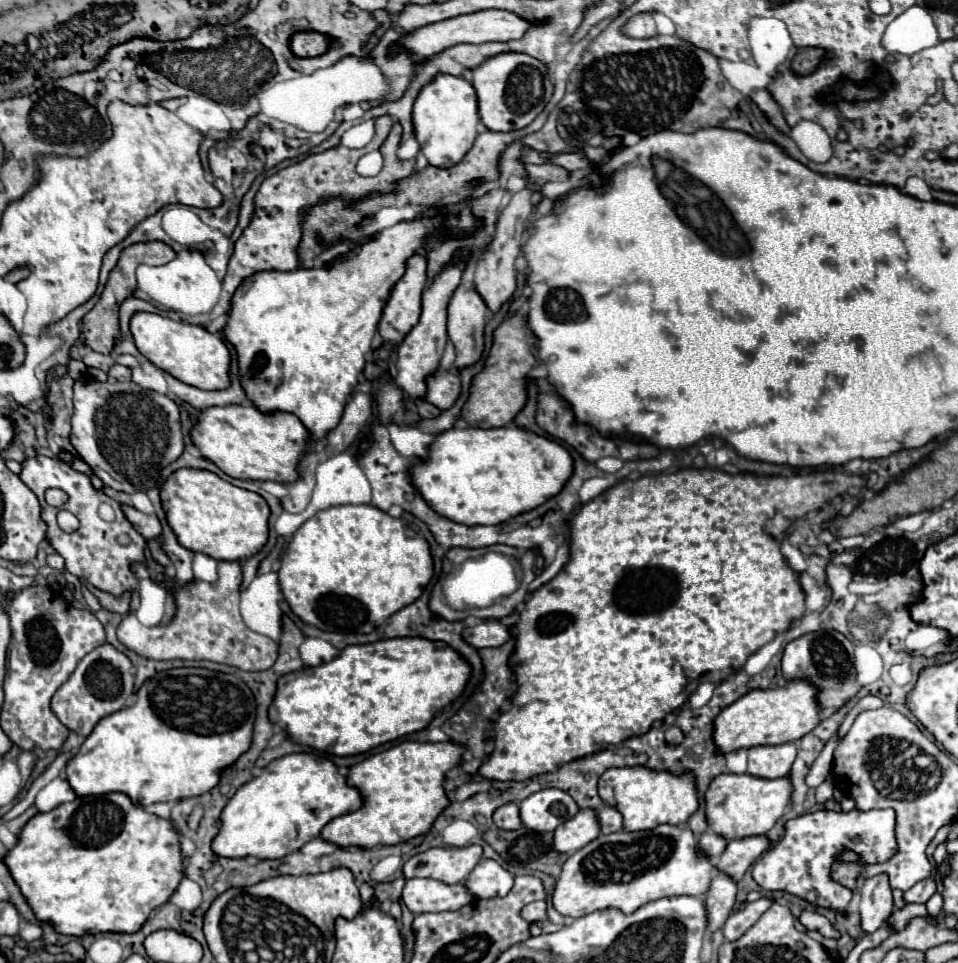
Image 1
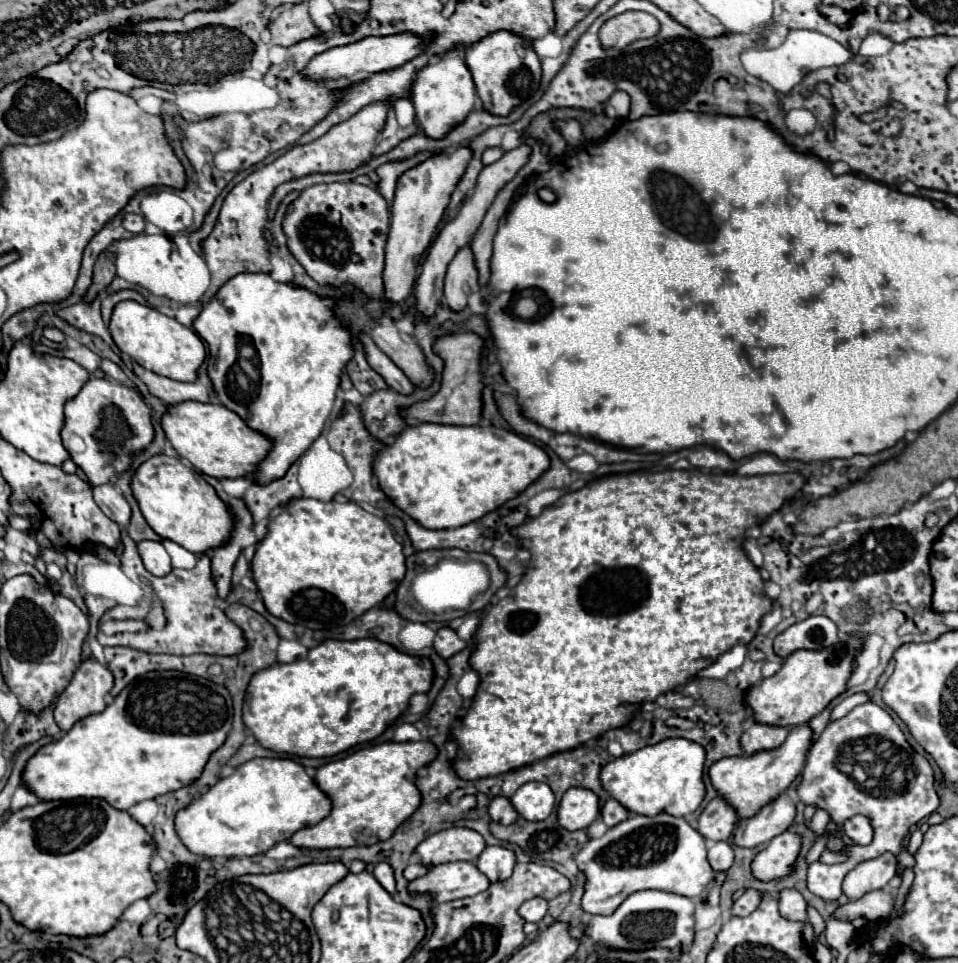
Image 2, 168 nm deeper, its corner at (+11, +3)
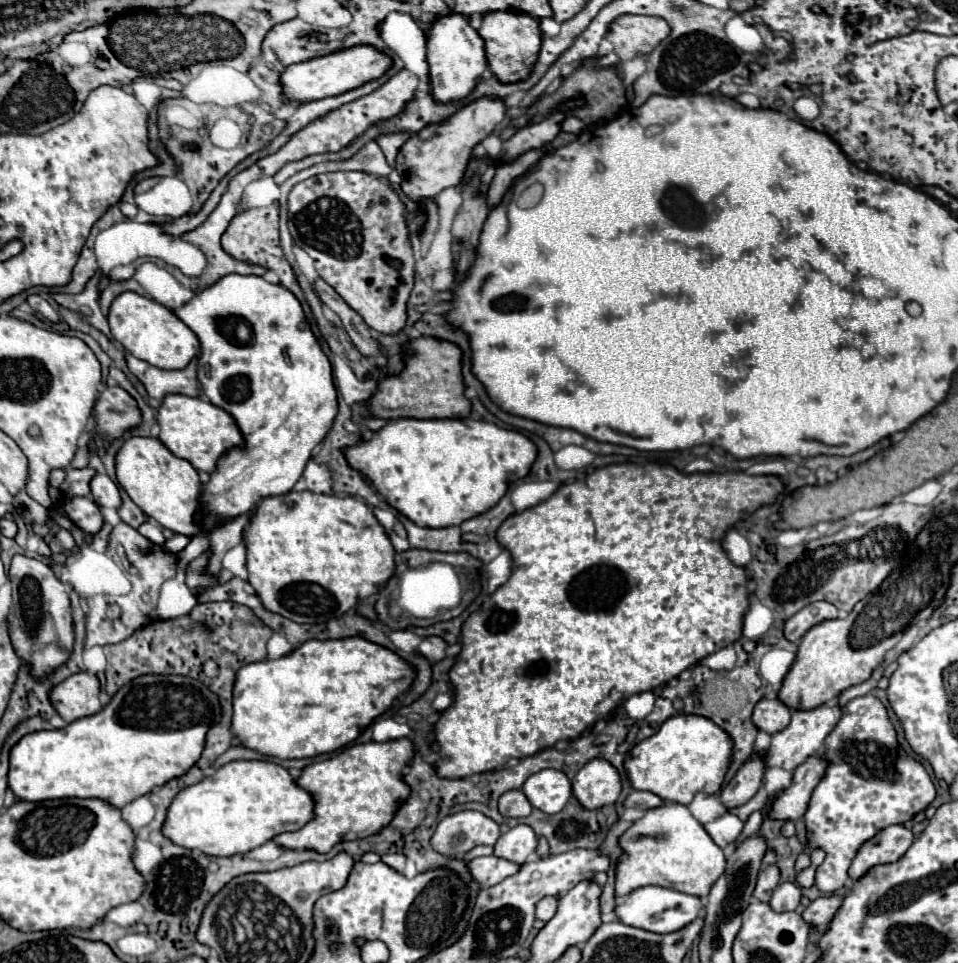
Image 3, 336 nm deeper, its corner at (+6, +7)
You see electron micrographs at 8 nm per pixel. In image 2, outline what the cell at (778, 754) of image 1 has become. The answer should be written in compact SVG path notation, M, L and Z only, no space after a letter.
M748 722L744 726L740 744L744 754L752 756L756 752L764 752L764 750L776 750L784 744L788 736L788 728L780 728L780 726L764 726L764 724L756 724L756 722Z

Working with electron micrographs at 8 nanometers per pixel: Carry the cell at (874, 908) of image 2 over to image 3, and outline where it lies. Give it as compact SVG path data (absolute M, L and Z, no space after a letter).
M821 896L817 900L813 900L801 914L801 918L809 924L809 926L827 926L829 918L833 918L833 914L837 912L837 906L841 906L841 898L843 896Z

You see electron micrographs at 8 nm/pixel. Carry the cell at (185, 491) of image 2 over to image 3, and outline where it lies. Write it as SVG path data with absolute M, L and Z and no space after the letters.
M131 436L129 440L125 440L115 456L115 474L129 498L163 528L189 536L201 532L201 526L193 522L193 512L197 512L199 508L197 498L201 494L197 470L187 460L173 456L157 438Z

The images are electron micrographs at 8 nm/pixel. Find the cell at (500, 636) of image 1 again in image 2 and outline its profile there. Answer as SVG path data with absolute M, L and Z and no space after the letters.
M448 626L440 628L438 634L436 634L436 638L434 638L434 648L436 648L436 652L438 652L442 658L450 658L452 654L464 650L468 644L470 644L470 642L462 640L462 638L460 638L452 628L448 628Z

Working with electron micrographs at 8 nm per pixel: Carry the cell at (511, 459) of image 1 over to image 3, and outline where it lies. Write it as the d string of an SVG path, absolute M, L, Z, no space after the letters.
M397 418L387 422L381 430L373 432L371 440L345 448L343 454L349 466L361 472L385 498L385 502L407 516L411 522L423 528L447 528L493 508L507 492L511 482L529 474L531 464L537 458L537 448L527 436L481 420Z

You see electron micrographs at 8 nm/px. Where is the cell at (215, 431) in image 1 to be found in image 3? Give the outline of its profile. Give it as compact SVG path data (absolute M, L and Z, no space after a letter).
M167 394L157 410L157 424L161 428L159 440L169 448L177 458L187 460L197 472L211 474L217 466L217 458L233 446L241 446L241 432L237 424L225 410L213 406L205 398L191 398L183 394Z

